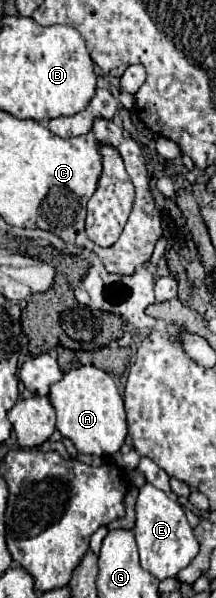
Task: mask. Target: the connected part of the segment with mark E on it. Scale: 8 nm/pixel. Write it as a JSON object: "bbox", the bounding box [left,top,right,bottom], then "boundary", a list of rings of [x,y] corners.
{"bbox":[134,483,198,579],"boundary":[[[146,483],[140,487],[140,495],[136,499],[136,527],[134,527],[138,551],[142,557],[142,567],[150,571],[156,579],[176,577],[180,569],[190,565],[190,561],[198,555],[198,541],[188,525],[188,519],[178,501],[172,501],[164,491]]]}

